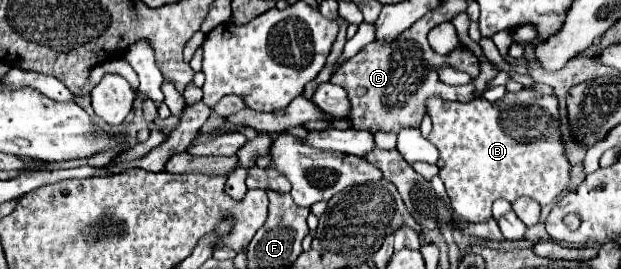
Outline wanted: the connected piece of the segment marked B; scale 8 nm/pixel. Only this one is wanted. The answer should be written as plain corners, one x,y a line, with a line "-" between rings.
441,98
427,100
427,112
433,118
433,130
427,140
439,150
445,166
439,170
451,198
453,210
467,222
483,222
491,214
491,204
497,198
513,202
519,196
529,196
541,206
551,204
569,186
569,162
563,156
563,142
559,138
559,110
557,100
551,98
551,114
535,104
491,104
485,98
469,102
443,102

